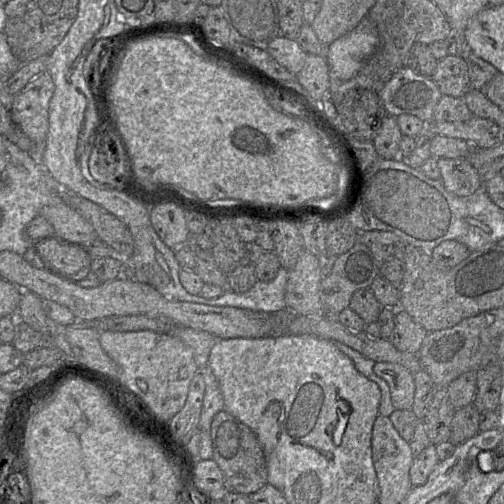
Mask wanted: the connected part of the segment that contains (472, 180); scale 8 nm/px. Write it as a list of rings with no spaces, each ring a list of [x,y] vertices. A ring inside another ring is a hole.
[[[438,158],[437,164],[445,189],[456,196],[470,196],[484,184],[466,158]]]

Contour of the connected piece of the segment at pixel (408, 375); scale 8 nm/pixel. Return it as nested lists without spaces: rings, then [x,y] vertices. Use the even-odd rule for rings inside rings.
[[[376,362],[373,370],[388,384],[394,409],[411,409],[415,394],[414,374],[402,365],[388,362]]]

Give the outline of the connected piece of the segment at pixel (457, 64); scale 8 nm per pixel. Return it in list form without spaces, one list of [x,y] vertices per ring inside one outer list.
[[[448,54],[438,60],[431,78],[442,95],[464,97],[472,89],[468,64],[460,55]]]

